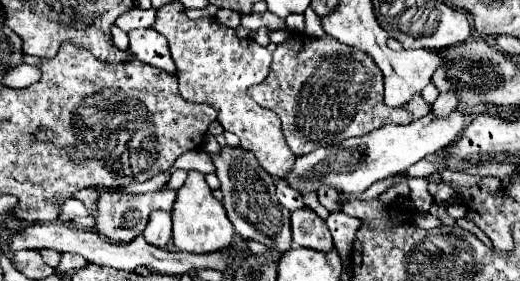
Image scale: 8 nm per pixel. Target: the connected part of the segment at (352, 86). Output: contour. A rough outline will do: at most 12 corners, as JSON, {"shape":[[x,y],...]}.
{"shape":[[291,34],[247,94],[297,156],[431,110],[383,104],[383,74],[331,36]]}

